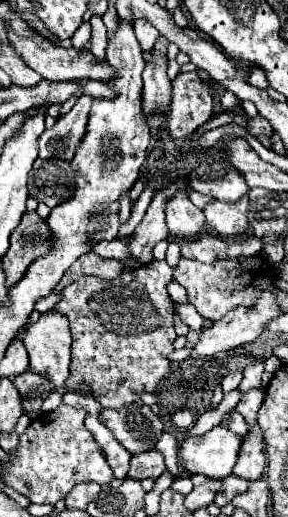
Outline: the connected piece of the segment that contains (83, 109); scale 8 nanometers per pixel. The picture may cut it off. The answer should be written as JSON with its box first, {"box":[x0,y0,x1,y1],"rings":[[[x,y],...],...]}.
{"box":[39,95,93,161],"rings":[[[81,95],[69,113],[57,117],[57,123],[51,129],[43,131],[43,135],[39,137],[41,159],[71,161],[87,131],[91,103],[93,103],[91,95]]]}

